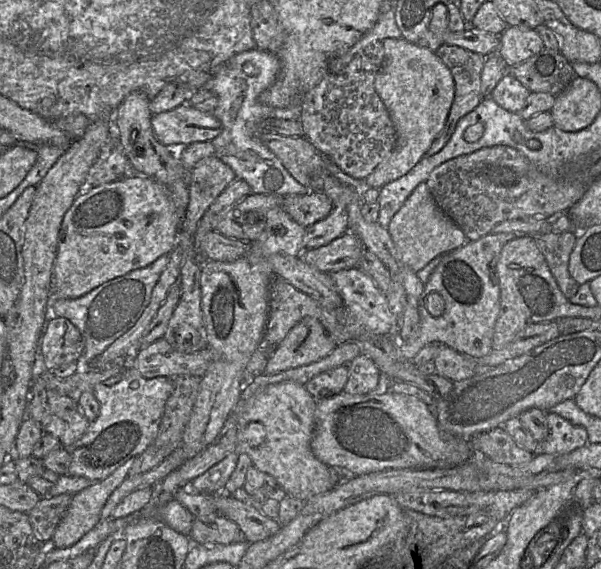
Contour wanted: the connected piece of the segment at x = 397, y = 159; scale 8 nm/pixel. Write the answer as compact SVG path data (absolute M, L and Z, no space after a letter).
M402 37L382 43L384 59L374 88L394 123L397 145L365 179L369 188L376 189L407 174L426 155L446 123L455 94L451 71L434 51Z

